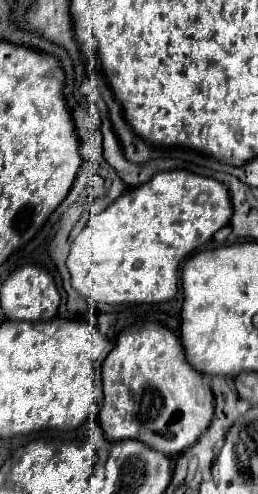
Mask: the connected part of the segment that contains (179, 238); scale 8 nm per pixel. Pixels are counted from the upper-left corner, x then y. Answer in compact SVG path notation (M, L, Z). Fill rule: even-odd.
M184 169L162 171L148 183L128 189L104 211L96 213L84 231L74 239L66 267L72 275L72 287L94 301L109 305L162 303L170 301L178 291L178 267L200 245L228 225L232 217L232 201L228 187L212 177L202 177Z

